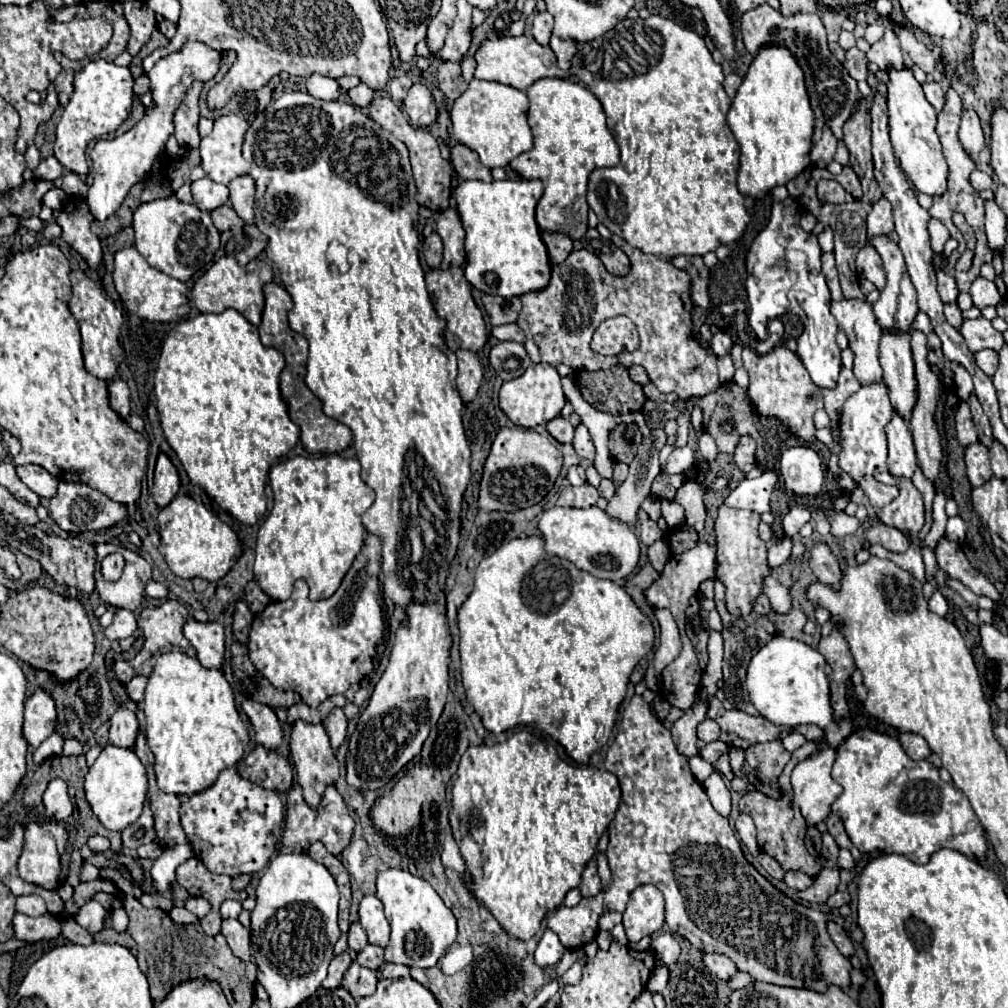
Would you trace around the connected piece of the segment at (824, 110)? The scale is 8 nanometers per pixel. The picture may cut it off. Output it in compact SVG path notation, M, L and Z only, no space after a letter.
M763 3L763 5L743 13L743 17L741 17L741 35L743 35L745 49L751 55L755 55L761 49L761 45L765 45L769 41L779 41L779 43L787 45L793 51L793 55L797 57L799 65L805 71L805 83L807 83L811 109L813 109L815 117L819 121L823 121L827 127L831 127L831 131L837 139L843 139L841 127L849 119L851 109L853 109L855 101L859 99L859 91L857 91L855 79L831 55L831 51L827 47L825 27L823 27L821 19L817 15L803 15L803 13L793 15L793 17L785 17L779 11L775 11L769 5Z

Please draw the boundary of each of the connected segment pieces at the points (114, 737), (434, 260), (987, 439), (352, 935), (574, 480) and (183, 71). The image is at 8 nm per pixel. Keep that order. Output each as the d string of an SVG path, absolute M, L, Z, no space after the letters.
M119 707L110 718L109 743L117 747L133 747L137 733L139 723L135 713L125 707Z
M431 233L425 241L423 241L423 257L425 257L425 263L435 269L439 267L441 263L441 255L443 255L443 243L441 243L441 237L437 233Z
M971 393L971 397L969 397L969 407L971 407L971 413L973 413L973 421L975 421L975 425L977 425L977 431L979 431L979 441L983 443L983 445L987 445L987 447L991 447L991 443L993 443L993 435L991 435L991 425L989 425L989 419L987 419L987 415L983 413L983 409L981 409L981 403L977 401L977 397Z
M359 921L351 923L351 927L349 927L349 947L359 953L361 949L367 947L367 943L369 943L369 941L367 941L367 935L365 935L361 923L359 923Z
M573 465L567 471L567 479L571 481L571 485L583 485L585 483L585 469L581 465Z
M189 41L179 51L159 59L155 67L147 73L149 95L153 97L155 105L145 107L143 119L139 119L137 125L131 127L127 133L117 135L113 139L99 139L89 153L89 157L93 159L95 177L87 193L87 205L97 221L105 221L109 215L113 215L121 207L129 189L135 183L143 181L147 175L151 175L155 159L161 153L165 153L167 139L175 131L173 115L179 109L181 101L185 99L191 83L211 81L219 71L219 63L221 63L221 51L215 51L213 47L207 47L205 43L199 43L199 41Z

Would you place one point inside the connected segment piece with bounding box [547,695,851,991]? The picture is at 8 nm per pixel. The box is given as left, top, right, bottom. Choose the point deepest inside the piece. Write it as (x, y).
(715, 898)

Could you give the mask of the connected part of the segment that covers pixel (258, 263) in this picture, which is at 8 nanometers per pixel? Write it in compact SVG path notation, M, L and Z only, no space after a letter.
M221 257L219 261L215 261L211 265L211 269L197 279L197 283L193 285L193 301L195 307L201 313L223 313L225 309L233 307L237 309L241 315L245 315L245 319L253 325L261 323L261 313L263 313L263 305L265 305L265 297L263 297L263 285L269 283L273 277L271 267L267 263L263 263L261 259L253 259L249 265L241 267L233 257Z

